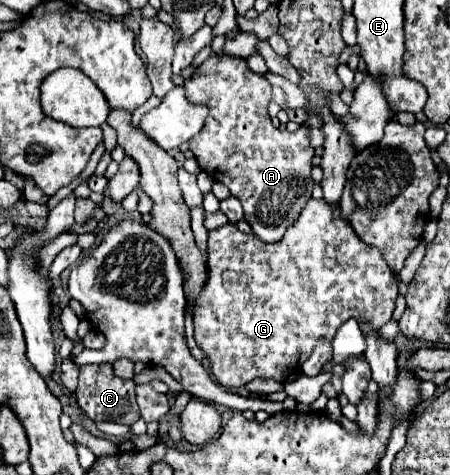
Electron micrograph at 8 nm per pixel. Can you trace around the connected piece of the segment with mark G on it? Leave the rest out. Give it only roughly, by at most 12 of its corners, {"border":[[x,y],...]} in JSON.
{"border":[[338,206],[210,232],[194,338],[228,390],[288,382],[398,280]]}

